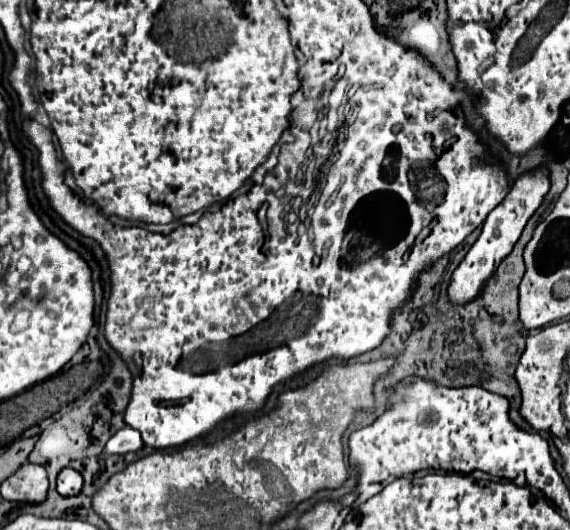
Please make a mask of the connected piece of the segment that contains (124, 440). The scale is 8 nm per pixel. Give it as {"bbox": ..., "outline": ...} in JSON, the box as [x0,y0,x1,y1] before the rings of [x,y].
{"bbox":[105,427,143,455],"outline":[[[125,427],[121,431],[117,431],[105,445],[105,451],[109,455],[125,455],[125,453],[137,453],[139,449],[143,447],[143,441],[141,441],[141,435],[131,429],[131,427]]]}

